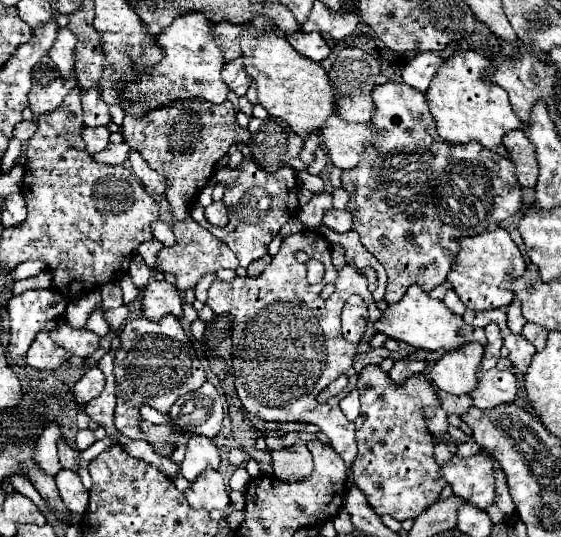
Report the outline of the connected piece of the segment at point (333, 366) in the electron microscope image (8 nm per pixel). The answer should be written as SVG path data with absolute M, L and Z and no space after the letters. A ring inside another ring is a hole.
M304 230L300 234L286 236L282 240L280 252L272 258L266 270L256 278L234 278L230 282L214 280L208 290L208 306L214 310L216 316L230 314L232 316L232 332L262 332L258 342L264 342L270 354L234 354L234 378L236 386L250 386L250 388L236 388L238 398L246 412L258 416L260 420L274 420L274 422L312 422L322 428L322 432L330 438L332 448L342 456L348 470L346 490L352 488L350 466L356 458L356 438L354 438L354 422L350 422L338 402L356 388L358 374L352 368L352 358L358 352L370 350L368 340L364 338L360 344L348 344L340 330L340 314L342 306L350 294L362 296L368 306L368 322L376 322L380 318L380 310L368 290L368 282L364 276L358 274L356 268L346 266L336 270L330 262L330 250L312 250L312 232ZM296 250L308 252L310 258L316 258L324 264L326 274L320 284L308 284L306 280L306 264L296 262ZM332 282L336 292L328 298L320 298L320 290L324 284ZM274 350L274 356L272 356ZM338 376L348 376L348 386L332 396L328 402L320 404L316 398L318 394L334 382ZM248 390L248 392L244 392Z

